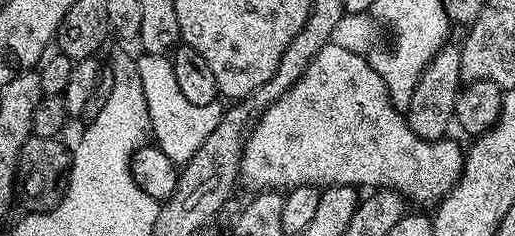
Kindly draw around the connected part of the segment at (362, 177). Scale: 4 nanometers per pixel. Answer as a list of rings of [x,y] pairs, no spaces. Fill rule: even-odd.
[[[339,41],[327,43],[325,49],[321,49],[321,53],[317,53],[317,57],[313,57],[309,69],[305,69],[305,73],[297,81],[297,85],[293,85],[293,89],[289,89],[289,93],[285,93],[277,101],[273,101],[273,105],[269,105],[269,109],[265,109],[263,116],[255,122],[255,126],[248,134],[243,146],[243,156],[239,165],[242,182],[244,184],[247,182],[249,186],[255,187],[251,189],[290,189],[301,185],[309,185],[320,189],[333,186],[352,186],[356,189],[363,187],[367,187],[366,189],[394,189],[410,202],[411,199],[415,203],[431,203],[430,205],[437,205],[441,202],[453,189],[453,185],[457,185],[459,175],[463,172],[464,148],[462,146],[459,148],[451,140],[451,137],[444,137],[434,141],[417,137],[413,133],[413,129],[409,129],[404,112],[397,110],[393,105],[388,80],[384,76],[382,79],[371,67],[374,66],[369,60],[364,55],[353,53],[350,46],[344,45],[342,47]]]

